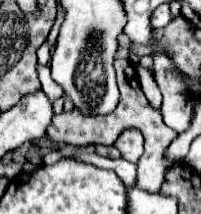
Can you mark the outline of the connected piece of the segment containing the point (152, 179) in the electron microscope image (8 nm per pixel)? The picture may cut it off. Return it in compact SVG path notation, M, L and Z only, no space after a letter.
M116 58L114 60L114 70L116 72L116 81L120 92L120 102L116 106L116 110L112 114L106 116L82 116L76 108L72 112L61 112L54 116L52 126L47 128L46 134L51 141L55 143L71 144L72 146L88 146L88 144L114 144L116 138L128 130L128 128L136 128L142 132L144 136L144 154L142 154L142 176L138 176L136 180L136 188L146 190L150 194L158 192L158 186L162 184L162 178L166 174L166 170L172 166L170 162L164 162L164 152L168 148L168 144L178 136L174 130L170 130L160 116L160 110L154 110L148 102L146 96L142 94L140 86L138 86L138 78L136 78L136 70L134 64L128 58Z

